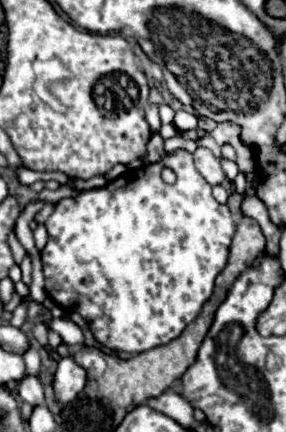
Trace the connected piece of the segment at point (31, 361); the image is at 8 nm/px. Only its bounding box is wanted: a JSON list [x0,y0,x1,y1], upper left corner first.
[23,347,41,377]

